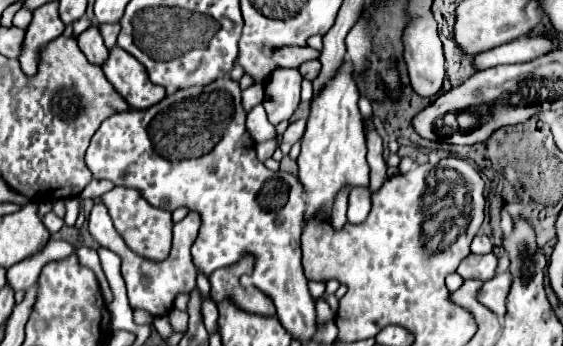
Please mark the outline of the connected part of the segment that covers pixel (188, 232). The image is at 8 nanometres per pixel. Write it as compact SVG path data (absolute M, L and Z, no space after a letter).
M104 206L104 236L100 236L100 246L116 252L120 258L122 258L122 278L126 280L126 288L128 288L128 300L130 300L130 306L132 310L148 310L152 316L162 316L166 312L172 310L172 304L174 304L174 298L178 292L190 292L196 288L196 266L192 264L192 256L190 256L190 246L192 242L196 240L196 234L198 234L198 226L200 226L200 218L198 214L190 212L182 222L174 224L172 232L174 232L174 238L172 238L172 252L168 254L166 260L148 260L148 258L142 258L140 254L132 252L124 238L116 232L114 224L112 224L112 218Z

